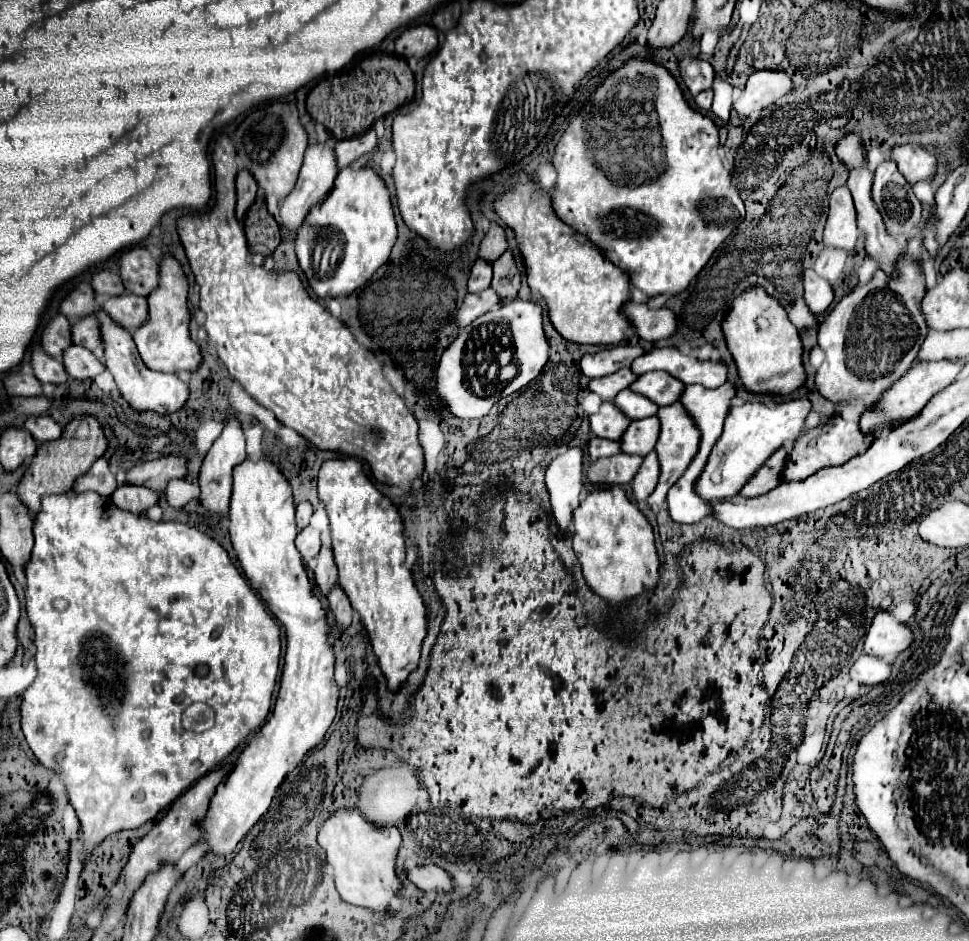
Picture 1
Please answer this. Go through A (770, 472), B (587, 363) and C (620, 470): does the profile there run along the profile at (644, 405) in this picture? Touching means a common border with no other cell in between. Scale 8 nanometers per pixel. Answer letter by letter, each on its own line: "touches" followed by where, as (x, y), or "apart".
A: apart
B: apart
C: apart

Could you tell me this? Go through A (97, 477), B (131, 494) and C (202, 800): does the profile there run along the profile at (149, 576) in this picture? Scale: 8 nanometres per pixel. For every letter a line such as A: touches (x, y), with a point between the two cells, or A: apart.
A: touches (90, 490)
B: touches (123, 508)
C: touches (186, 791)

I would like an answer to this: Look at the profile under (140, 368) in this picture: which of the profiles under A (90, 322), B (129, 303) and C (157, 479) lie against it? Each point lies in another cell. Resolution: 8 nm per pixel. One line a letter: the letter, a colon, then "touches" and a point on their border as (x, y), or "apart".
A: touches (99, 330)
B: touches (114, 320)
C: apart

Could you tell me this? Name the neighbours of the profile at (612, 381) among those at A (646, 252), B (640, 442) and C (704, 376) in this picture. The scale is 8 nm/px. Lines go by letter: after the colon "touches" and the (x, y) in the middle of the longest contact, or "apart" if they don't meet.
A: apart
B: apart
C: touches (632, 371)

